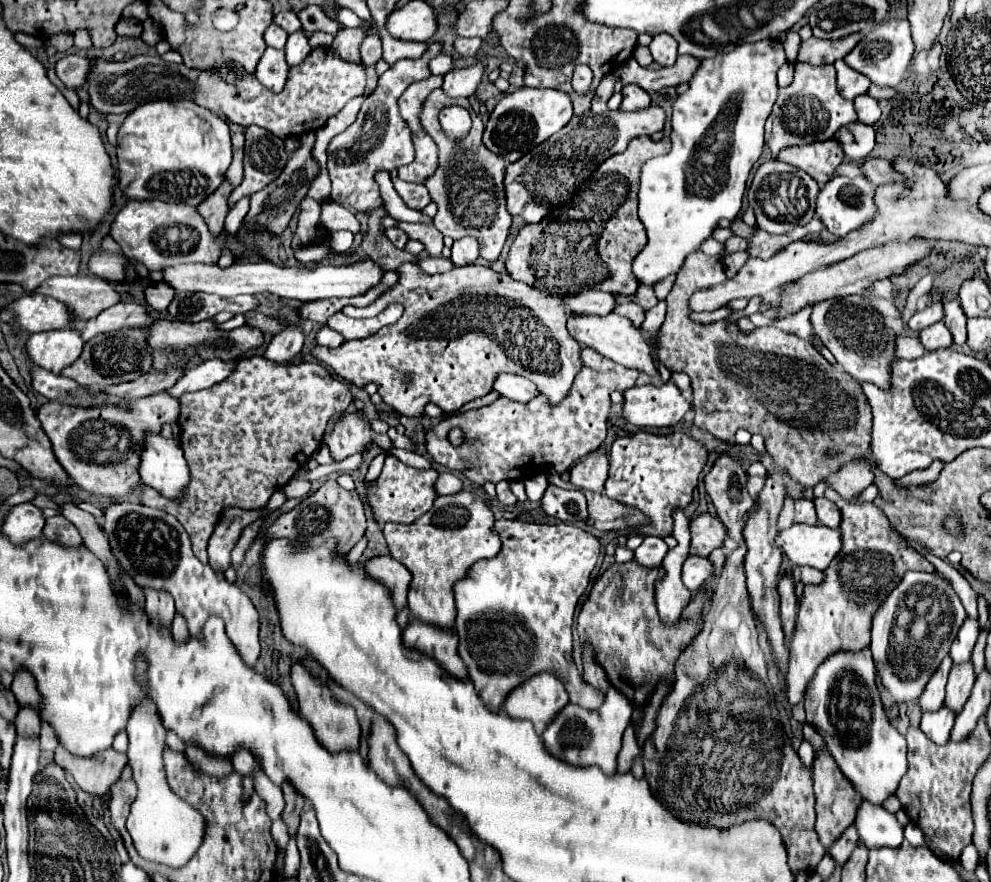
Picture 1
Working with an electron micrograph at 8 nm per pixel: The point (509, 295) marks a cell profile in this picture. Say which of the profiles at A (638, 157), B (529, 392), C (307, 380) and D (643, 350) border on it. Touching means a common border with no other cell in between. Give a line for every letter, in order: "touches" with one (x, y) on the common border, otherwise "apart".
A: touches (532, 285)
B: touches (532, 382)
C: touches (331, 371)
D: touches (571, 335)

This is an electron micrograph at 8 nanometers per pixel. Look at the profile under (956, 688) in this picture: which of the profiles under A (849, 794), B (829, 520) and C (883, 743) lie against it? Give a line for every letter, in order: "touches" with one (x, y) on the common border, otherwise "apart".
A: apart
B: apart
C: apart

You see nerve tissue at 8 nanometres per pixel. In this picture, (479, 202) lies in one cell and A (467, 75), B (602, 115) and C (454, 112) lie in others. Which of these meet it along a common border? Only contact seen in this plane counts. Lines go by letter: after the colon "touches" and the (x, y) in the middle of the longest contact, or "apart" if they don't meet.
A: touches (452, 96)
B: touches (505, 193)
C: touches (441, 126)

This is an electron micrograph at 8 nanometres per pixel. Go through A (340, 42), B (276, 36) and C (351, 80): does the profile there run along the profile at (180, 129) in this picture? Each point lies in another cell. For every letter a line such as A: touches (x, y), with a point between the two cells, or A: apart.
A: apart
B: apart
C: touches (183, 99)

